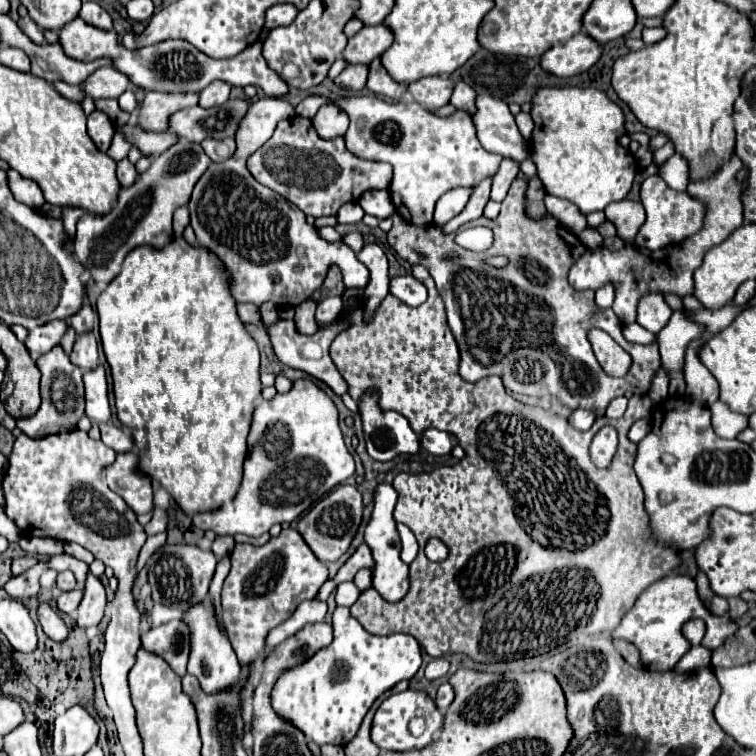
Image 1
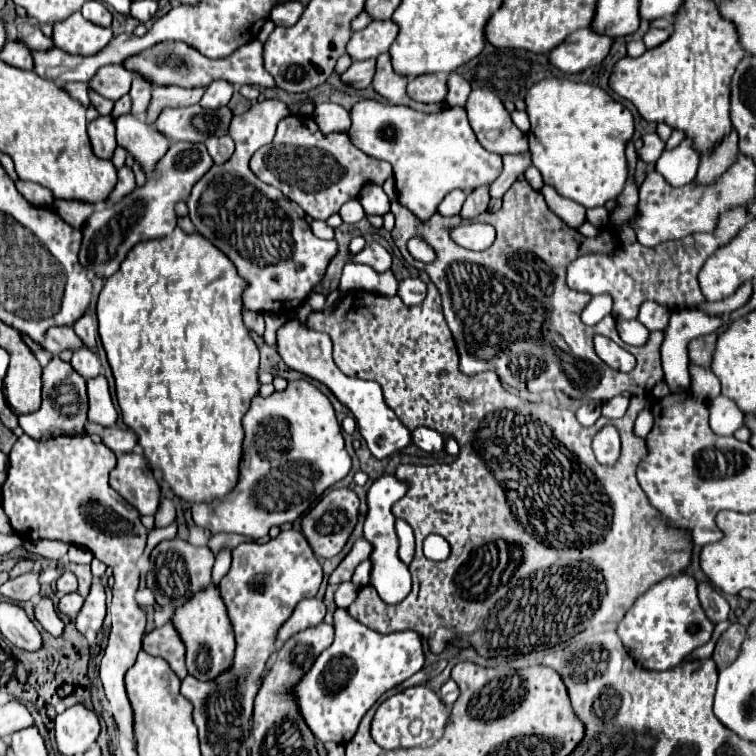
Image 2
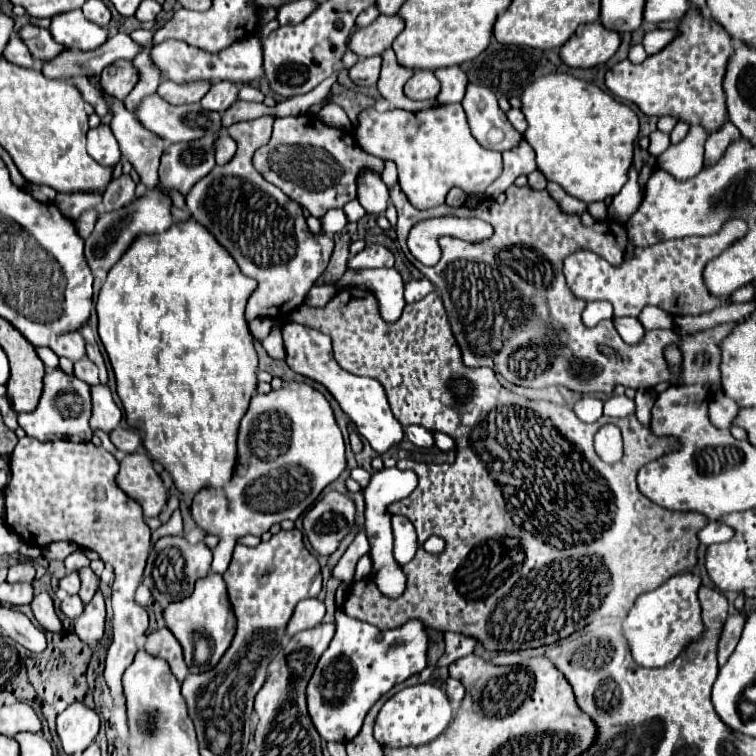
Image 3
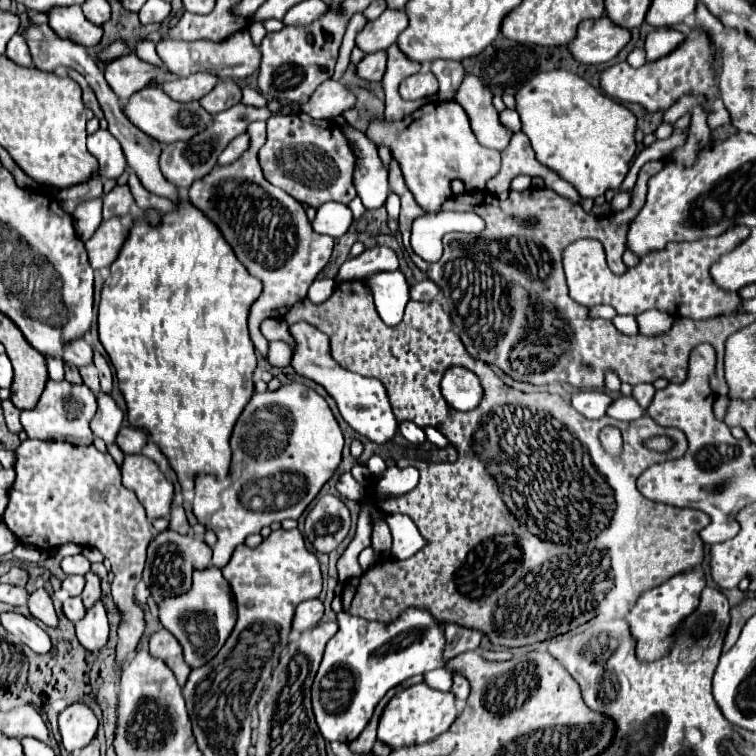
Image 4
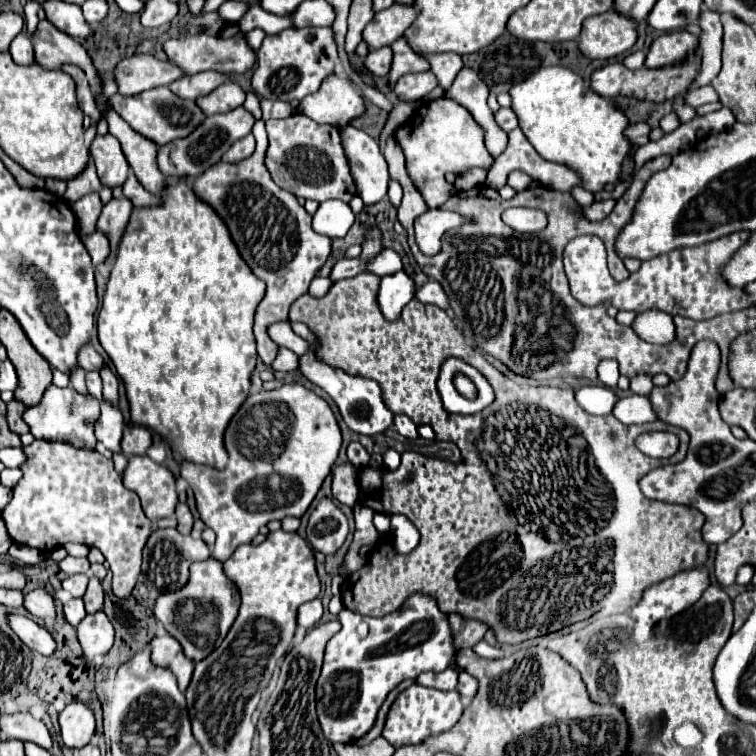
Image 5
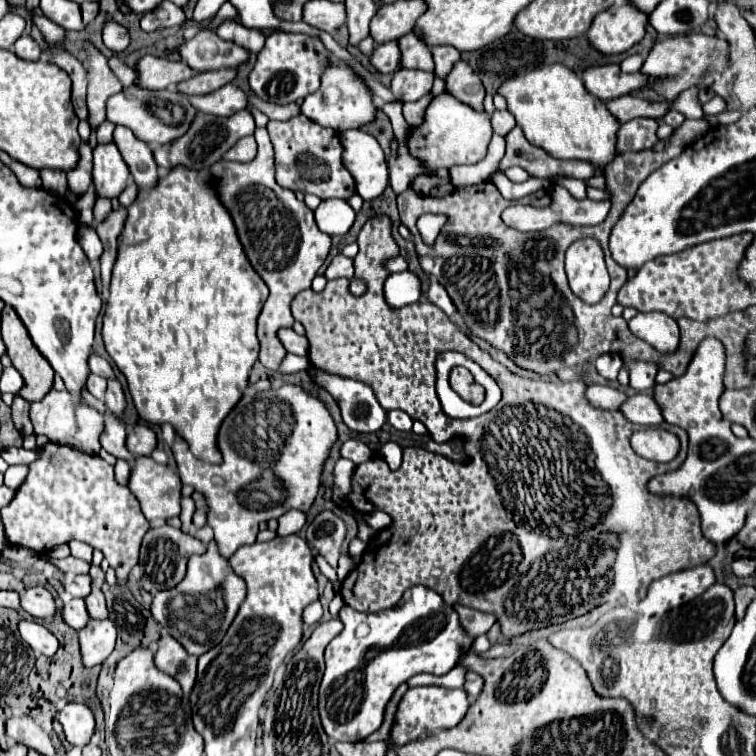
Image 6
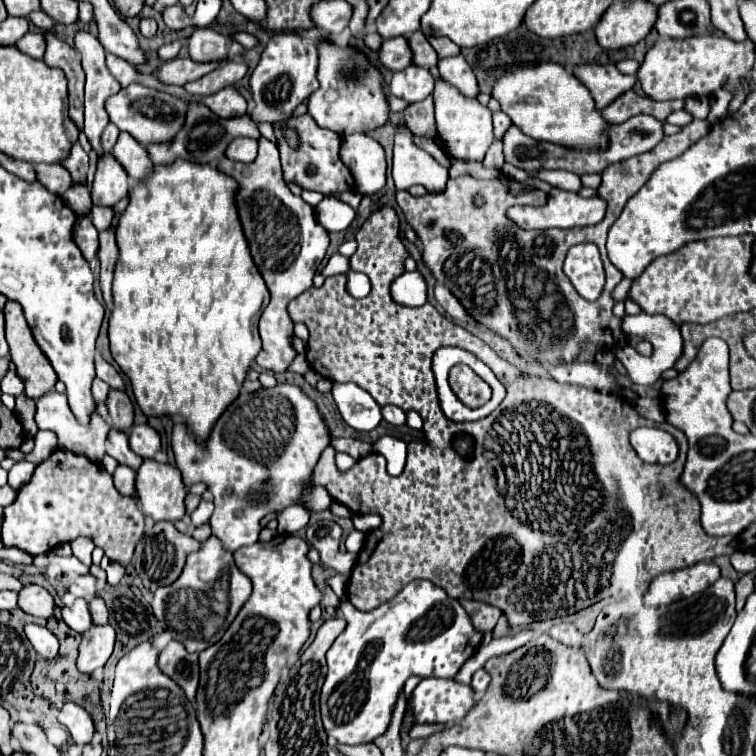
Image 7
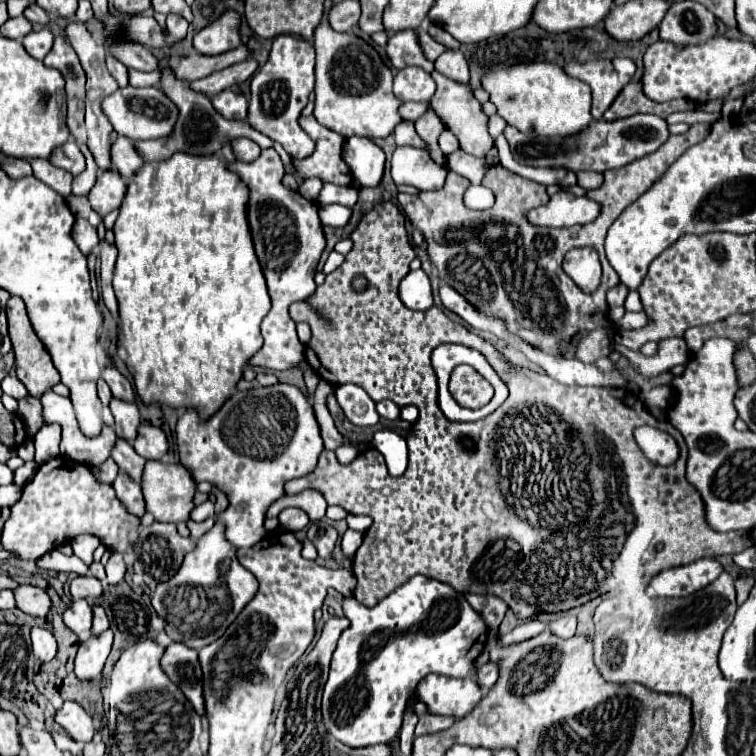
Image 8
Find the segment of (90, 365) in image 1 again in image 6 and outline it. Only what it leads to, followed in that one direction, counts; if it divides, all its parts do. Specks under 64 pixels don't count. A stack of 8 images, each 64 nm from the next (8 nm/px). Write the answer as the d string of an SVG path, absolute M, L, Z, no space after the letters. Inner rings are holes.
M90 374L90 378L88 378L88 392L90 392L94 398L104 400L104 392L106 392L106 382L104 382L104 378L100 378L100 376L96 376L96 374Z

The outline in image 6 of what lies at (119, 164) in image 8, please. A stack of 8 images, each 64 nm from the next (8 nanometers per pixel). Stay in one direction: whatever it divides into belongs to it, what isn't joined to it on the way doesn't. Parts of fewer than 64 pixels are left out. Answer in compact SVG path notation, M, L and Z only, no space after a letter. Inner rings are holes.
M116 126L114 144L118 146L120 156L124 158L126 166L130 168L132 180L138 188L146 190L158 182L158 166L152 158L152 150L146 142L140 142L128 128Z

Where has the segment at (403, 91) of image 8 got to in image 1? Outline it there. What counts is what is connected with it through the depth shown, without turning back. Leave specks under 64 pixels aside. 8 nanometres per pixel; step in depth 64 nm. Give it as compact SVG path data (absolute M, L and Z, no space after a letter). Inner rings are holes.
M428 76L408 84L408 92L412 94L414 102L424 106L426 110L438 110L448 104L452 96L452 80L442 76Z

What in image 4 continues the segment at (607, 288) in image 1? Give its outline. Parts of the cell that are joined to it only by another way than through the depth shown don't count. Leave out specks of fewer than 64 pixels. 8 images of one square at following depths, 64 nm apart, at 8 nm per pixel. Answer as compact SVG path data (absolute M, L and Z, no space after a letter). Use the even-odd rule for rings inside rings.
M598 305L590 308L590 317L591 318L604 318L607 320L612 320L616 311L610 305Z

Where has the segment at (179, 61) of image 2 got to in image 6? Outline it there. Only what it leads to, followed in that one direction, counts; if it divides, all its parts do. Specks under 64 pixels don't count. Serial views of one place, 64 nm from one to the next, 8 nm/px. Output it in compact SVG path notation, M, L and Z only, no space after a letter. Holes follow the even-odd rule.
M210 30L198 32L192 40L178 46L176 52L196 72L216 70L216 68L234 68L246 62L250 56L248 50L244 50L242 46L234 42L226 42L216 32L210 32Z

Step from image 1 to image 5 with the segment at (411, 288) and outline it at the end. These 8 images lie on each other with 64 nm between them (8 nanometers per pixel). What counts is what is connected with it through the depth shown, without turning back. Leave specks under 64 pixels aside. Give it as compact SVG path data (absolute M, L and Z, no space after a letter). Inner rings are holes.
M430 280L422 288L418 288L416 298L420 302L424 302L424 304L434 304L434 306L440 306L442 310L448 310L448 296L446 296L444 288L436 280Z

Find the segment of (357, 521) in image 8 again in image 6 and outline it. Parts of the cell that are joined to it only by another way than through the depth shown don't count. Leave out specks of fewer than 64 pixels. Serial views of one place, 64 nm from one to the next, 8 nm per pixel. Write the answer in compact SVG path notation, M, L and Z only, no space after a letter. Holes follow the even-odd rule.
M372 512L372 514L366 514L366 516L364 516L364 522L366 522L372 530L382 530L382 528L388 526L388 522L392 522L392 520L390 520L388 514L384 514L384 512Z

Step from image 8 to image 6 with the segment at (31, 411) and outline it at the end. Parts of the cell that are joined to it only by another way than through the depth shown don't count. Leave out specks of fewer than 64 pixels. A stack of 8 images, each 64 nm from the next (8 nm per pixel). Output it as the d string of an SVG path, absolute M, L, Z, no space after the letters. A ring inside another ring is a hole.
M14 396L12 420L16 422L16 428L18 428L24 436L32 436L32 434L34 434L34 428L32 428L32 422L30 422L30 402L24 400L22 396Z

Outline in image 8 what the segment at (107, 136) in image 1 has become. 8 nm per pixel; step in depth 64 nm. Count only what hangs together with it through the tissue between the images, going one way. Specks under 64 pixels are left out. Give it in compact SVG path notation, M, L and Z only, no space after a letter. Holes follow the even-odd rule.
M112 168L106 172L102 170L98 172L98 180L90 190L88 200L92 204L92 210L104 218L112 210L120 208L124 194L126 194L126 182L122 182L120 174L116 174L116 170Z

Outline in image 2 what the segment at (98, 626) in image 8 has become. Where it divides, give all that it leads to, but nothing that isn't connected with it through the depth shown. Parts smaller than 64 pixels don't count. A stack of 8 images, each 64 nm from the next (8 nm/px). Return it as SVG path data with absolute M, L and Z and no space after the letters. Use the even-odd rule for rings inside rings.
M66 564L66 568L70 568L78 576L78 582L80 582L78 594L82 598L86 598L88 592L90 592L90 586L92 586L92 578L94 578L92 572L90 572L90 566L84 566L84 564Z

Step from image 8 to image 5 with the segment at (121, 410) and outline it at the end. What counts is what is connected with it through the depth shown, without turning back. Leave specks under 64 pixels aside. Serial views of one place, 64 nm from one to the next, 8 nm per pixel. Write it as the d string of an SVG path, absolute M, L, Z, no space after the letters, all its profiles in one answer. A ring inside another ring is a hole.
M104 366L100 376L104 380L104 400L110 402L112 406L118 406L118 378L110 372L108 366Z

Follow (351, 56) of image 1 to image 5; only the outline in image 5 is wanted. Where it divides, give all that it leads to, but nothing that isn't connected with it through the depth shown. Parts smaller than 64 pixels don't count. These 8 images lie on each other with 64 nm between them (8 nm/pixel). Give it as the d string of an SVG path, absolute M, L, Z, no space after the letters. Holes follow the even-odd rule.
M394 2L390 8L380 10L364 30L364 40L370 48L390 46L400 38L412 22L418 18L418 10L414 4L398 4Z

